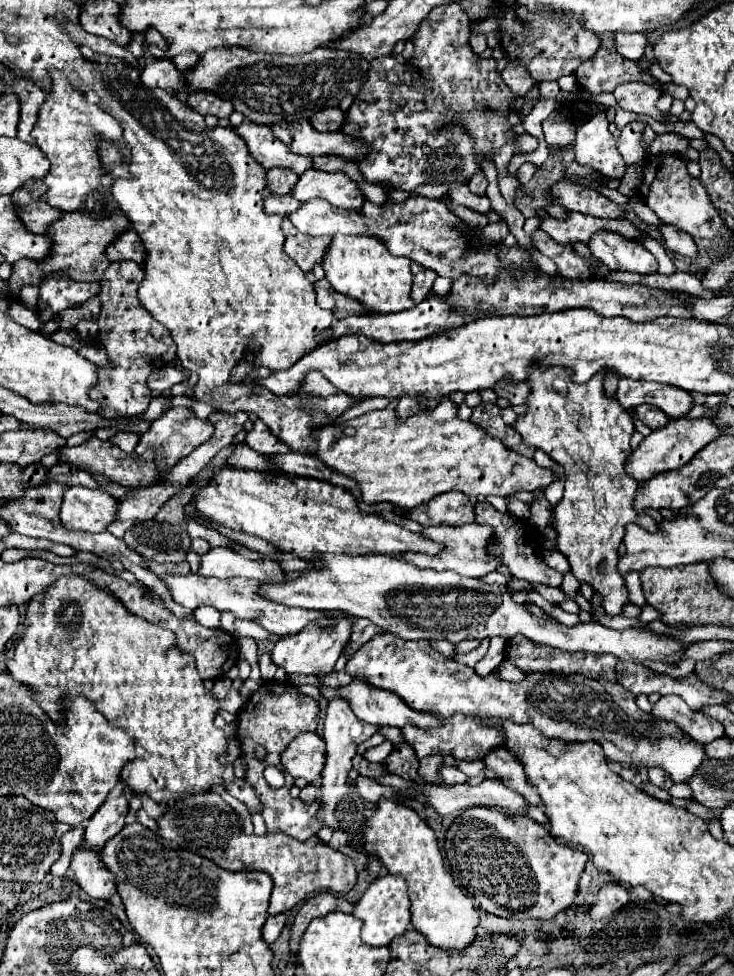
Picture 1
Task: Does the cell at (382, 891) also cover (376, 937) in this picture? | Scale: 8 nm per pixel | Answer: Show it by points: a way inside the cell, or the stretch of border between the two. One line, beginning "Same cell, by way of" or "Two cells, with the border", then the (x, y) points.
Same cell, by way of (374, 916)

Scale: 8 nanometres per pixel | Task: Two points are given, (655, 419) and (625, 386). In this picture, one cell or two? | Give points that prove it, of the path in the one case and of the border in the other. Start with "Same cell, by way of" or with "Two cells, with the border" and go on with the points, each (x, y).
Two cells, with the border (635, 409), (643, 404), (652, 405), (652, 407), (657, 407), (660, 411), (668, 414), (671, 420)

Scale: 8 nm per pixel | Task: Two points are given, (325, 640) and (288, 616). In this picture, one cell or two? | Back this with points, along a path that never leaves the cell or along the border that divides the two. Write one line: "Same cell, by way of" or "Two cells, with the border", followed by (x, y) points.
Two cells, with the border (278, 638), (300, 634), (309, 625), (317, 625), (318, 629), (335, 627), (337, 625), (336, 618), (328, 617), (328, 613)

